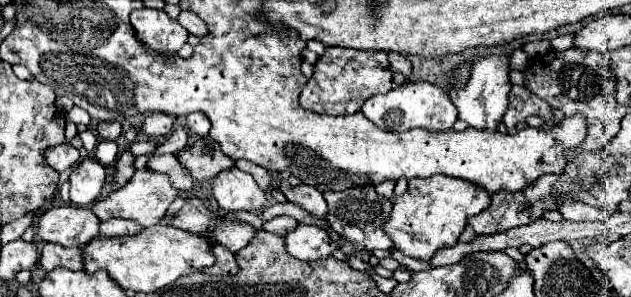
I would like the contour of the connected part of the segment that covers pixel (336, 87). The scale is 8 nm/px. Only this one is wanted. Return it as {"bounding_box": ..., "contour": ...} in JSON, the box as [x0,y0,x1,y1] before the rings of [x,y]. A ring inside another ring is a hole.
{"bounding_box":[299,46,391,114],"contour":[[[327,46],[323,56],[319,56],[313,76],[307,80],[301,90],[299,104],[305,110],[317,114],[355,114],[361,110],[363,102],[375,94],[387,94],[391,90],[391,68],[387,60],[387,52],[355,52],[351,48]]]}

